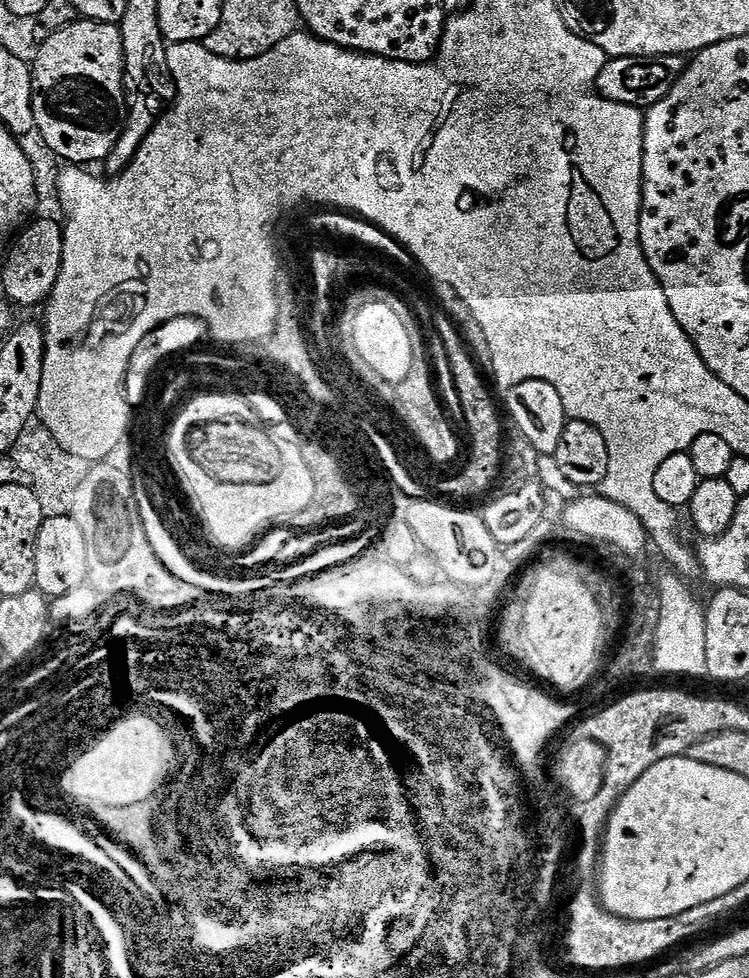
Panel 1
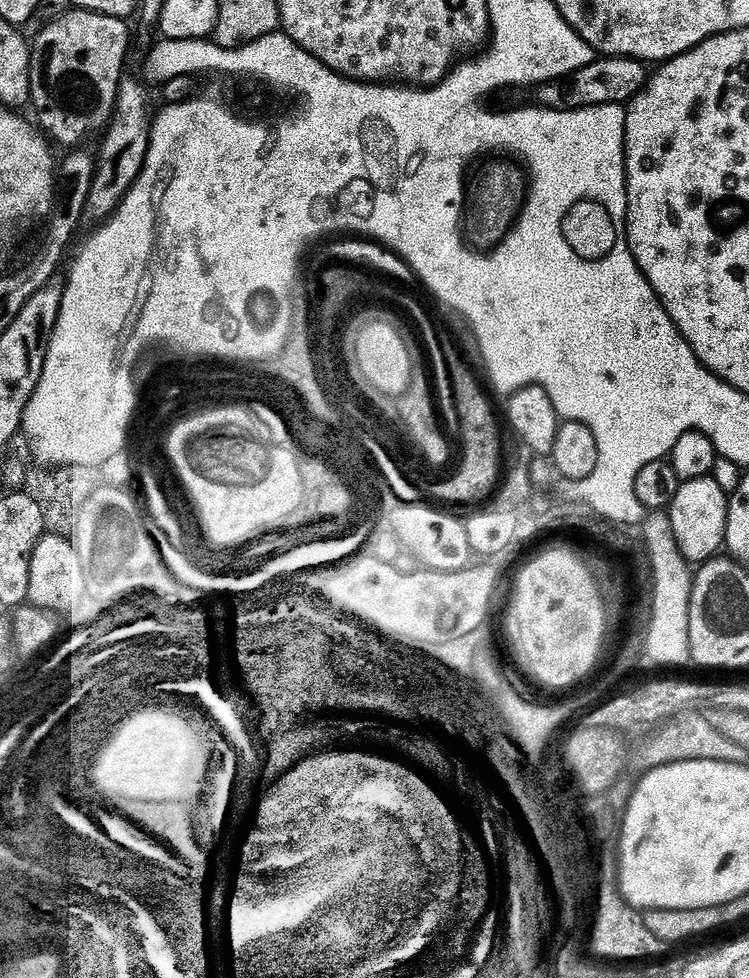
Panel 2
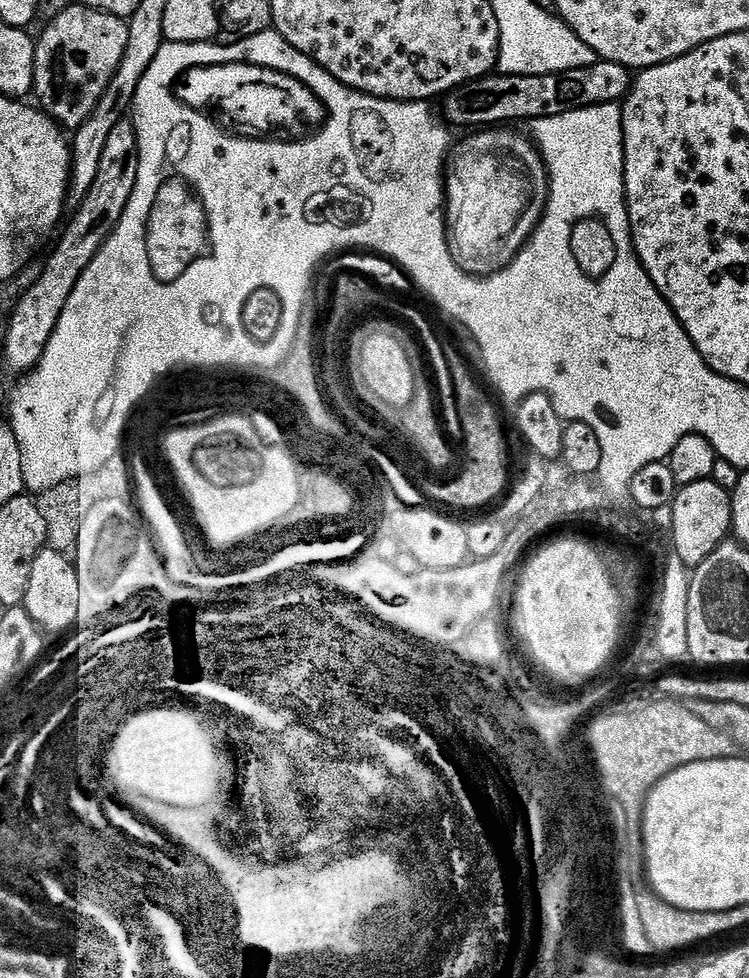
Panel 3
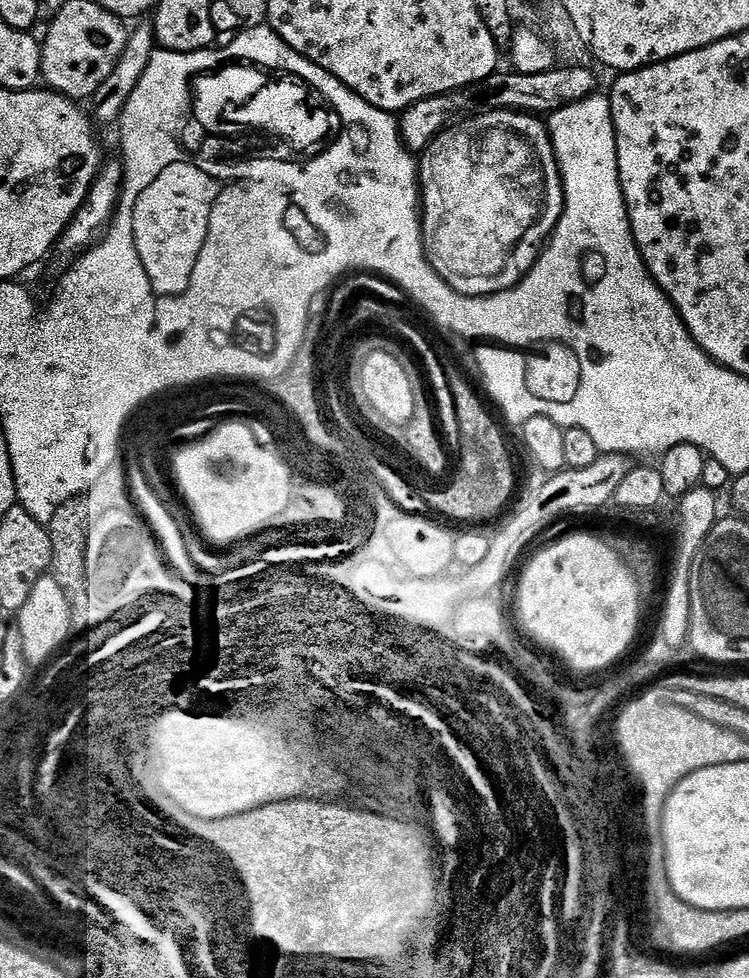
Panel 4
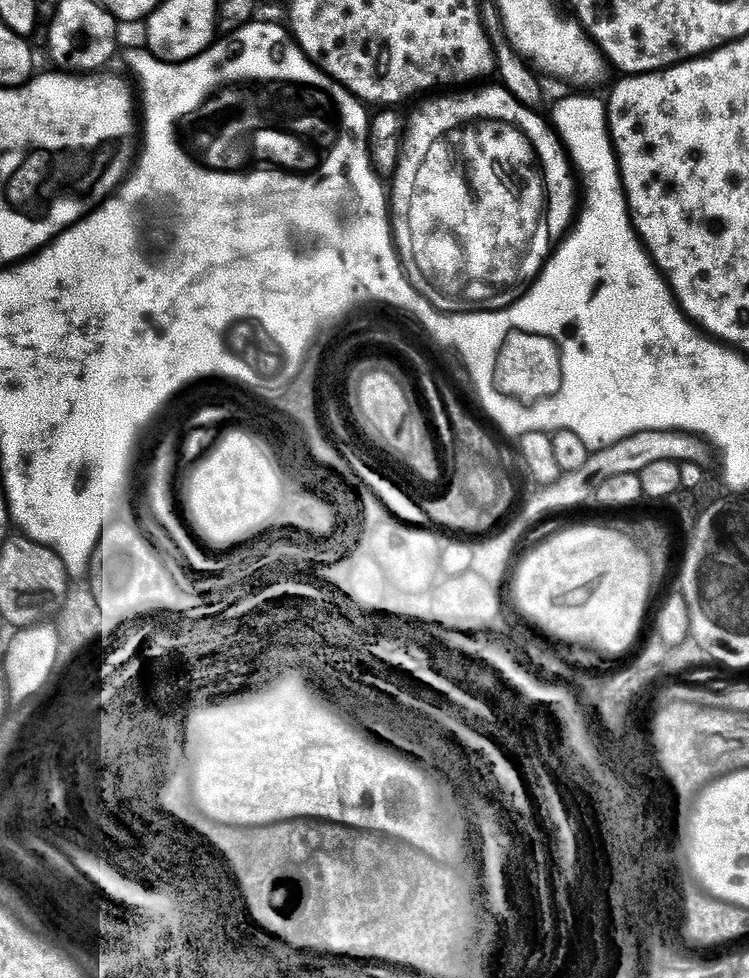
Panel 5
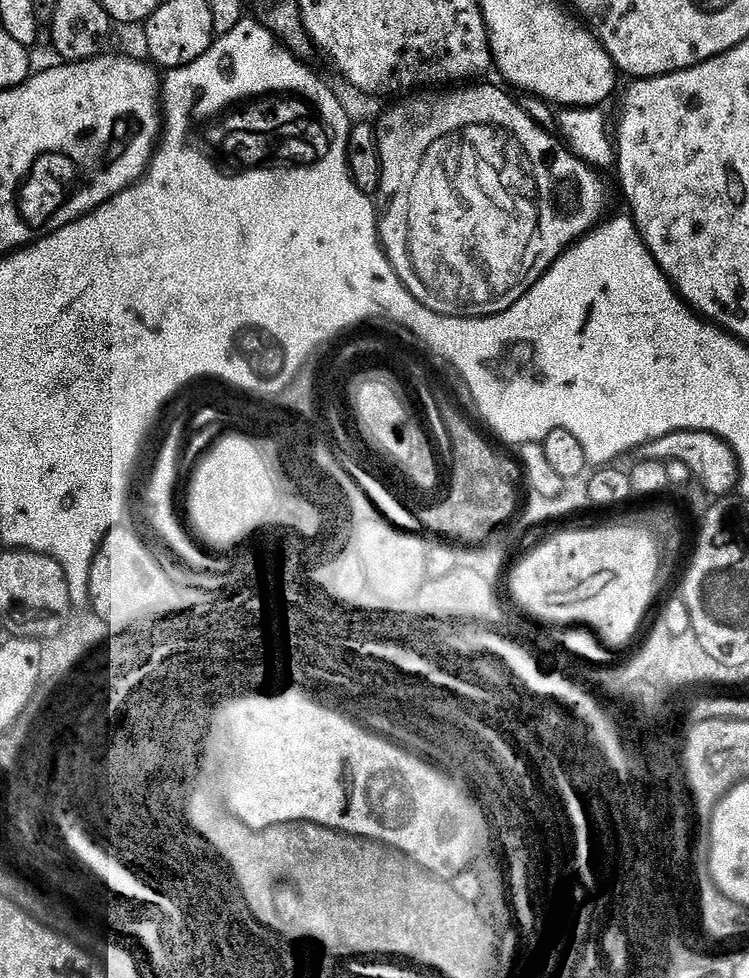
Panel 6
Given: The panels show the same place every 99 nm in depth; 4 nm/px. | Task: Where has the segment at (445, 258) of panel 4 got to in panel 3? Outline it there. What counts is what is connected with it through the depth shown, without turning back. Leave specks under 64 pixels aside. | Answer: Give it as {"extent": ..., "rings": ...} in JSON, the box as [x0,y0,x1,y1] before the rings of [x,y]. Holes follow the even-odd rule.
{"extent":[444,126,548,276],"rings":[[[496,126],[496,134],[489,134],[488,138],[474,138],[471,134],[465,135],[465,140],[453,147],[446,165],[444,174],[444,194],[446,197],[446,227],[448,229],[448,249],[454,258],[457,266],[468,272],[472,276],[493,276],[495,272],[502,271],[503,268],[517,256],[524,245],[528,243],[528,239],[532,236],[532,232],[538,226],[538,222],[544,217],[544,208],[548,204],[548,167],[544,165],[544,159],[540,157],[540,149],[527,135],[519,136],[518,133],[512,132],[511,127]]]}

